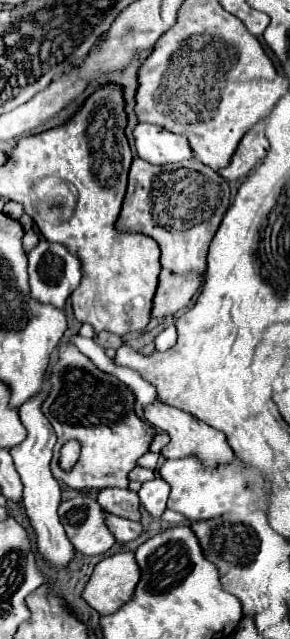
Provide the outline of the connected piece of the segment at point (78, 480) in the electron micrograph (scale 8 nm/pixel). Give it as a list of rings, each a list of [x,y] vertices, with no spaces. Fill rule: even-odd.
[[[71,343],[59,345],[57,359],[49,367],[49,393],[43,407],[57,433],[51,461],[53,477],[61,479],[71,489],[127,487],[129,471],[137,465],[137,459],[149,451],[151,439],[157,435],[151,423],[137,417],[133,391],[115,379],[115,375],[99,371],[99,367],[95,367],[95,363],[91,363],[91,359]],[[69,439],[77,439],[81,443],[81,457],[67,473],[61,471],[57,459],[61,445]]]

